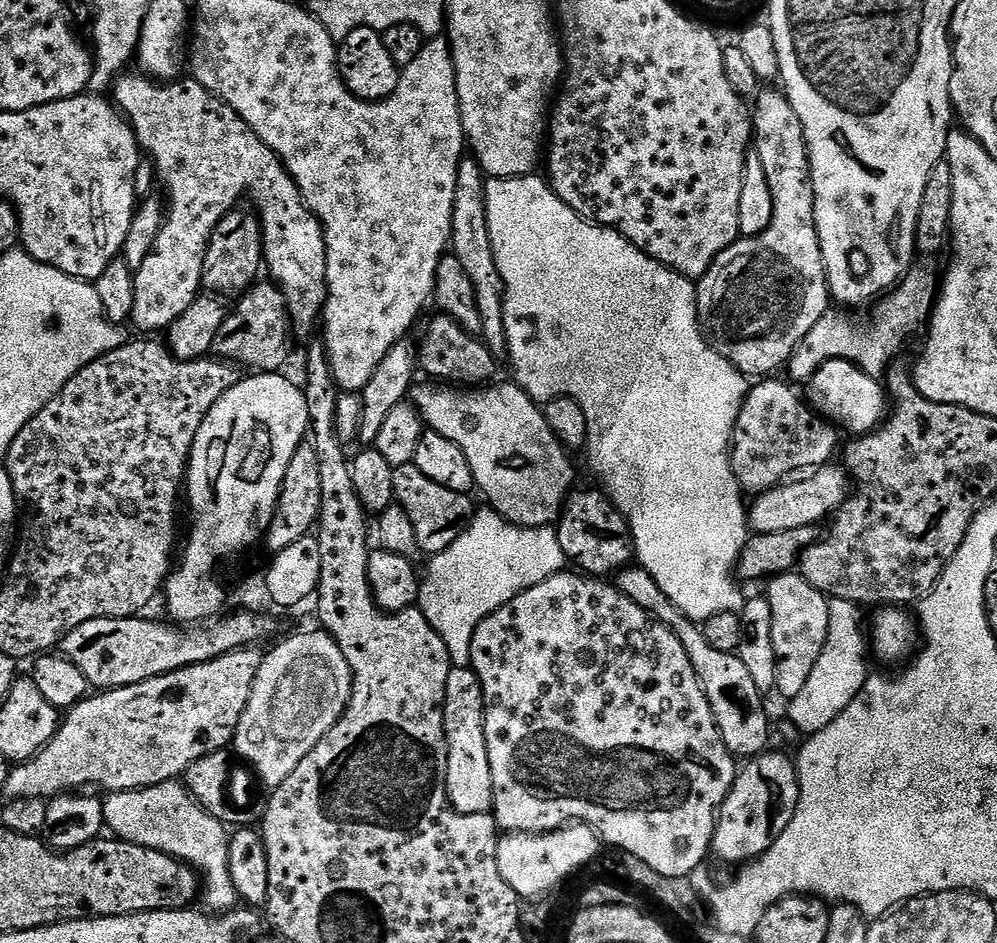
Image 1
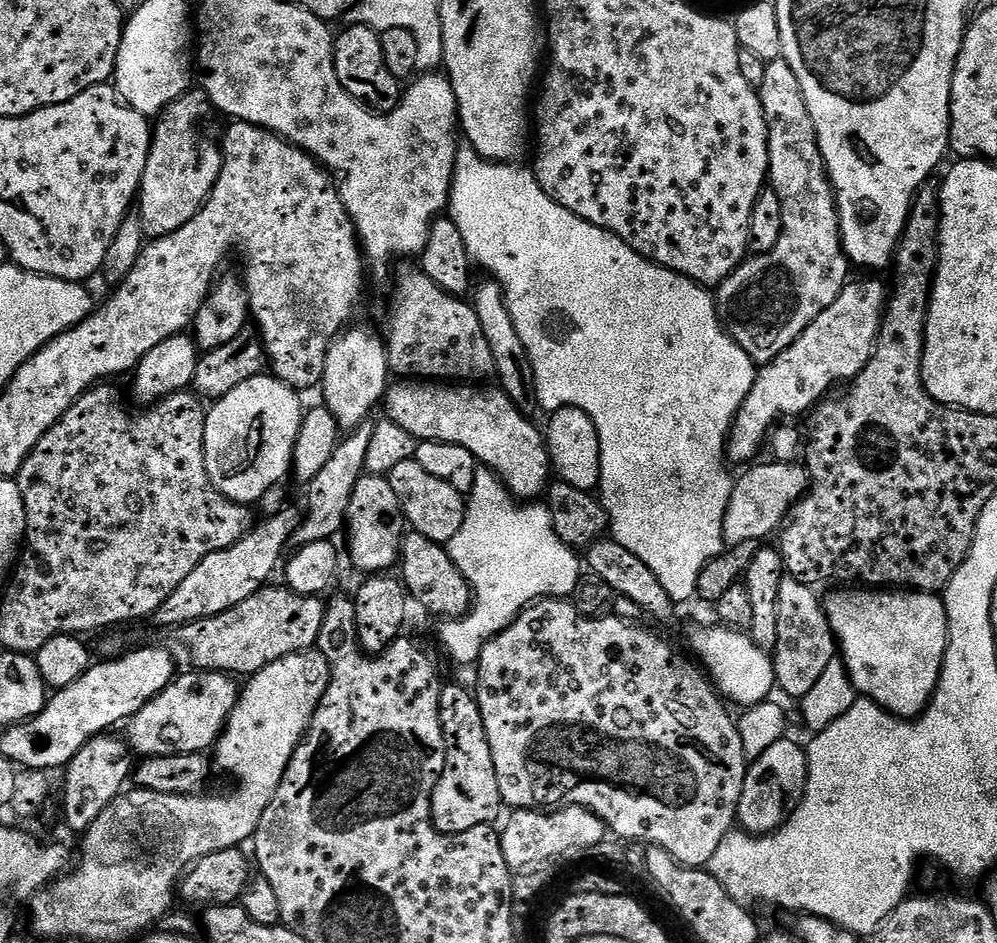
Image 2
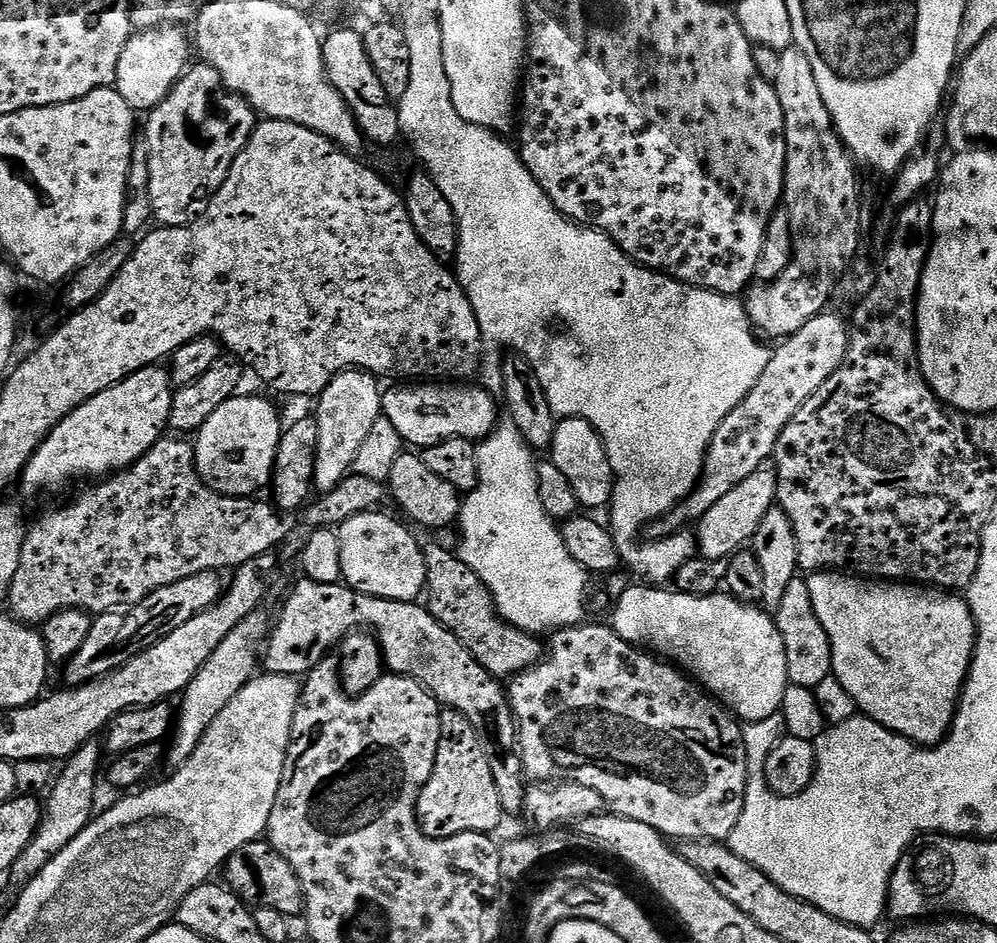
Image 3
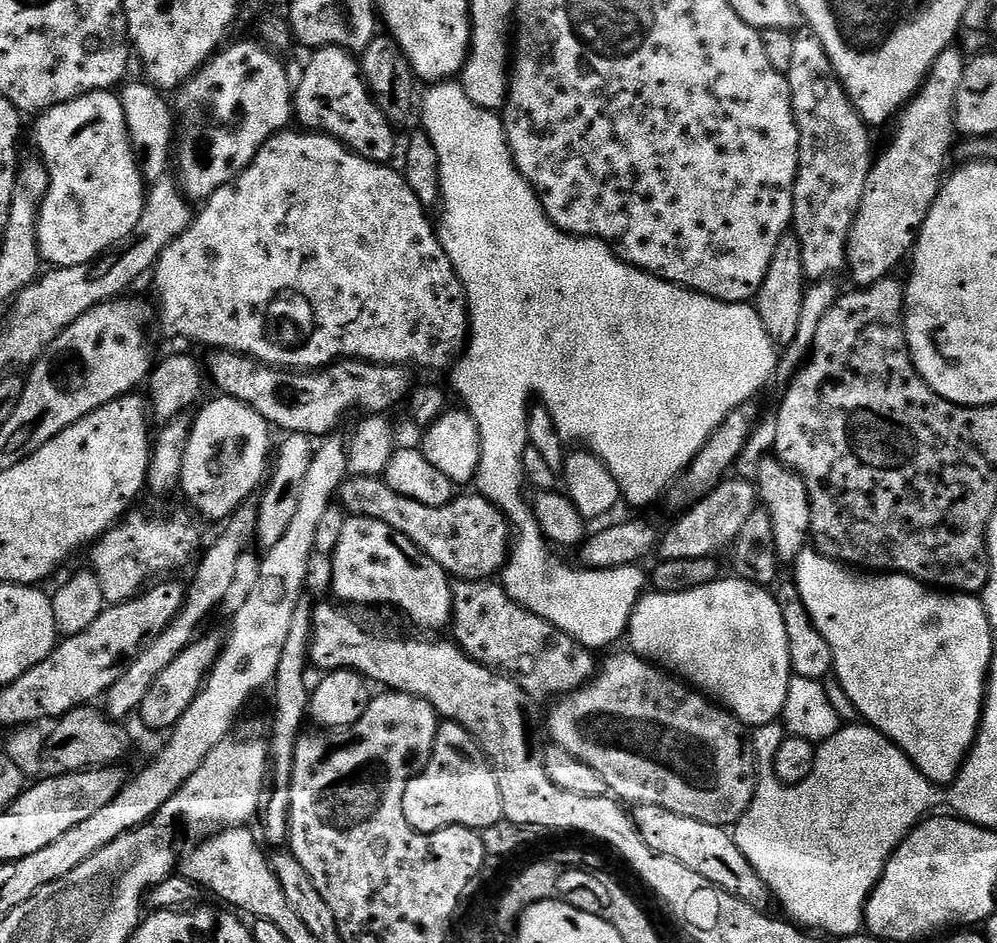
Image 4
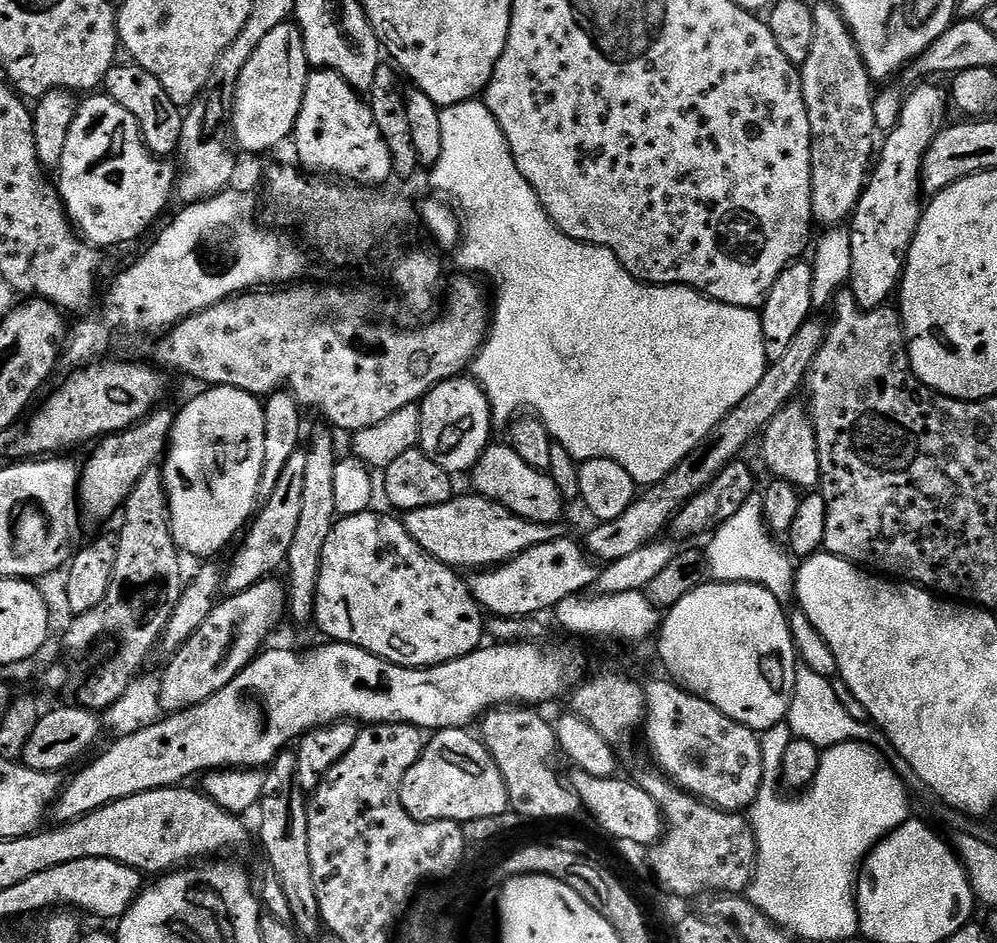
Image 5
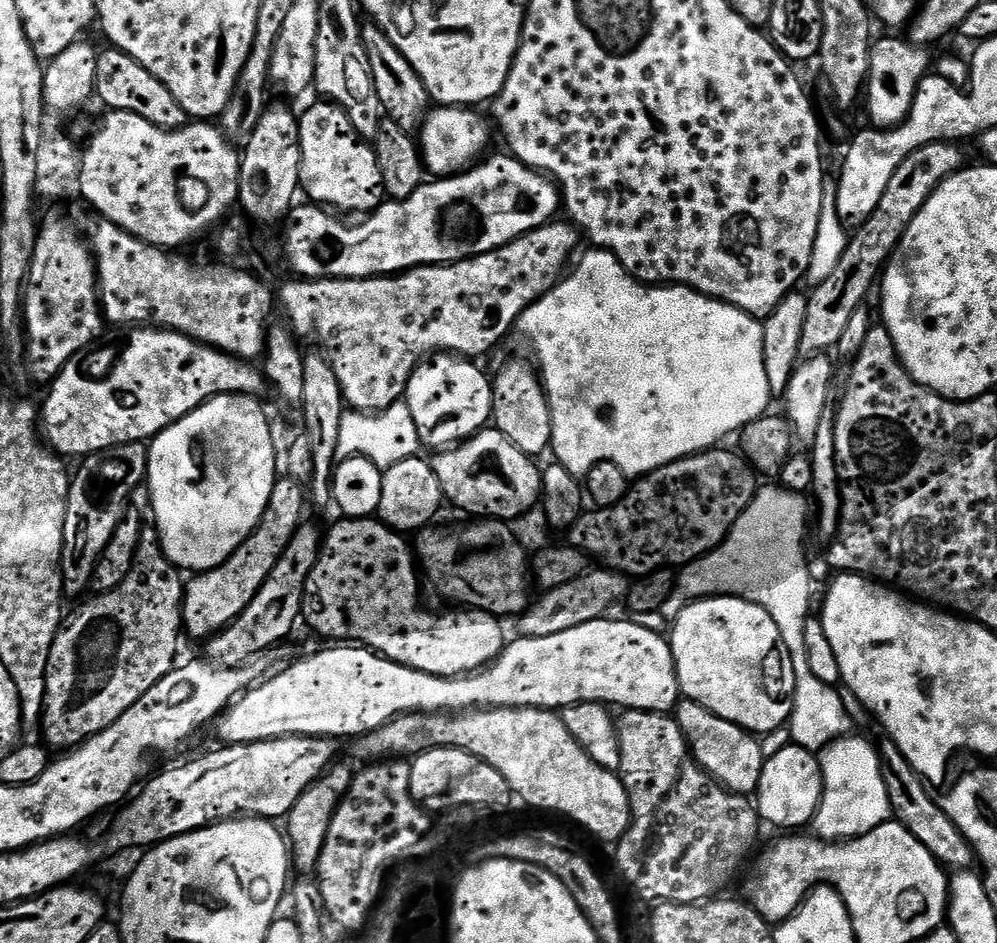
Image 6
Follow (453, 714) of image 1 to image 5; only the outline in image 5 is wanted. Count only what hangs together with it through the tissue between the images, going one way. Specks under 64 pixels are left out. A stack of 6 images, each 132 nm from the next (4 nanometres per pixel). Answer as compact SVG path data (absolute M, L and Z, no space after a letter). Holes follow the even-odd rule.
M442 728L436 736L427 741L424 753L410 766L400 787L402 806L406 814L415 820L452 820L458 825L470 822L472 819L490 818L491 815L500 815L509 811L508 791L506 782L488 753L488 747L479 735L473 734L468 728Z

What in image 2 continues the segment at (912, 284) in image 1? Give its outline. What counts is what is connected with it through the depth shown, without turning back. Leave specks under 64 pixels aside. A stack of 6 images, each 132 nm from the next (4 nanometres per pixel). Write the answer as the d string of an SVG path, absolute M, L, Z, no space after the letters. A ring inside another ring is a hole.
M880 280L845 284L838 299L830 302L793 344L757 371L754 386L746 394L728 432L726 456L733 465L751 465L763 448L765 451L772 429L781 421L803 412L811 413L835 384L855 380L874 354L889 295L889 289Z

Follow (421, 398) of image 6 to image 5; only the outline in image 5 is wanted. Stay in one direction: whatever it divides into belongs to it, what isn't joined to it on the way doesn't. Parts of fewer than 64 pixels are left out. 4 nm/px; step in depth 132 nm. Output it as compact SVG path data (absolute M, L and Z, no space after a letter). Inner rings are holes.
M461 374L455 376L453 380L434 386L424 395L418 407L419 447L423 452L434 462L438 462L438 466L442 466L442 470L446 470L449 474L471 473L493 439L492 407L488 404L488 396L484 389L476 383L475 379Z

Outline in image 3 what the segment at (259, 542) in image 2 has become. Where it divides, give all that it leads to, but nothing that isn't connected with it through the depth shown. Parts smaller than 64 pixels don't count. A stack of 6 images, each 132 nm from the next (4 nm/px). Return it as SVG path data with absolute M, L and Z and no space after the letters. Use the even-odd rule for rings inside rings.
M220 572L194 574L190 578L182 578L182 582L170 582L170 586L162 586L162 590L154 590L154 594L128 608L113 608L110 612L99 613L92 621L86 642L82 642L82 650L78 650L63 665L63 683L79 686L118 671L123 664L130 662L130 658L142 654L166 638L166 634L178 630L178 626L183 626L185 622L190 622L194 614L202 614L202 610L214 606L226 587L225 581L220 581L220 578Z

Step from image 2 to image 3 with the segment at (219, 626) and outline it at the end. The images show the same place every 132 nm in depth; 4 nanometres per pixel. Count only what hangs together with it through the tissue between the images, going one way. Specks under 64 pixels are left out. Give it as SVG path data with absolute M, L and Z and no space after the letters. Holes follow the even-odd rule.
M300 578L293 586L292 593L285 598L284 605L280 608L280 617L276 616L271 625L271 633L262 652L263 667L268 667L265 669L274 676L303 678L314 666L318 666L318 662L322 662L324 656L329 655L350 633L357 630L367 630L376 637L389 673L414 678L444 708L458 710L466 714L470 722L474 722L474 726L484 738L485 745L492 751L494 782L498 786L498 802L502 802L502 810L509 817L516 816L519 812L523 813L526 808L526 783L524 784L526 773L521 753L517 751L518 732L513 727L512 705L508 703L505 685L497 677L491 676L477 662L474 654L470 654L467 646L450 630L446 630L446 626L442 626L442 622L438 622L438 618L434 618L434 614L428 611L423 603L411 600L387 600L362 594L343 582L327 584Z

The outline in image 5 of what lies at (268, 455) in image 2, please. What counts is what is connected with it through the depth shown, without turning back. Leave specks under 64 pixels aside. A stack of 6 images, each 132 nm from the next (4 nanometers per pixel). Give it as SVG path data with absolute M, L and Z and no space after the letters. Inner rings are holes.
M209 387L201 396L194 397L184 409L179 409L176 424L172 427L172 439L166 453L164 473L165 484L168 487L172 537L181 553L204 556L200 558L215 557L212 556L215 552L222 551L236 535L239 537L245 531L246 525L253 519L258 508L262 468L265 462L264 405L249 392Z

